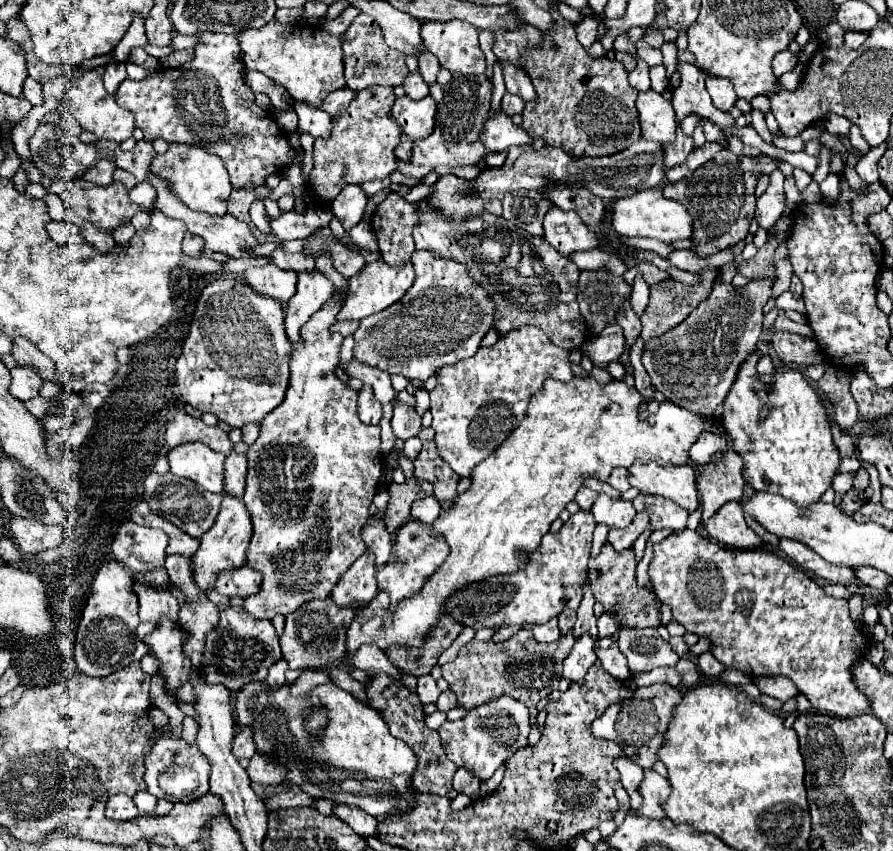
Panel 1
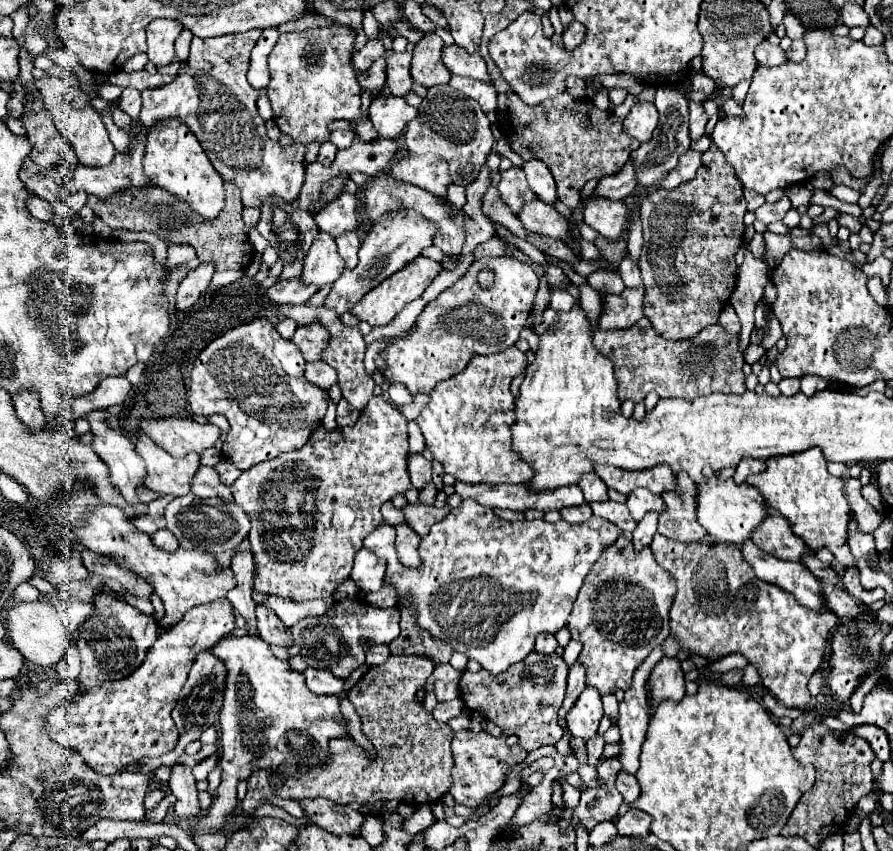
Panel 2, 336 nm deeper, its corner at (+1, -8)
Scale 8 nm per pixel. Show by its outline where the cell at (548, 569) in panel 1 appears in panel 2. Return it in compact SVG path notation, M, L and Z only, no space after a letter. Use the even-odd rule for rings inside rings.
M463 500L459 508L453 508L447 518L437 522L429 536L421 540L419 556L423 564L417 570L405 568L397 560L387 524L379 526L379 534L369 534L363 544L367 550L387 560L385 584L395 586L397 606L403 604L403 598L409 592L409 608L417 610L417 624L421 628L427 628L435 638L451 644L455 652L477 660L487 672L501 674L511 664L527 658L527 654L533 652L537 634L557 632L567 626L567 616L579 594L583 578L603 548L615 542L619 536L621 530L615 524L595 516L583 524L569 524L565 520L555 524L547 524L545 520L505 522L499 520L491 508L485 508L475 500Z

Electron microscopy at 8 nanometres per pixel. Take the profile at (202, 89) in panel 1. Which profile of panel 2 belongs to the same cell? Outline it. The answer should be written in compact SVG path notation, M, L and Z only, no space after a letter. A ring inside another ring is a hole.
M247 30L241 34L227 34L219 38L193 38L191 42L191 56L187 64L181 66L177 78L161 88L145 90L143 96L143 108L141 108L141 122L151 128L157 120L165 118L179 118L183 124L191 128L191 132L201 142L205 154L209 156L213 168L221 174L223 180L233 182L241 190L243 206L259 208L263 200L267 200L271 194L277 194L285 200L295 200L299 196L299 190L303 186L305 176L305 146L301 142L293 142L291 146L281 146L279 142L273 142L265 134L265 122L257 114L255 100L265 94L265 90L255 90L247 82L247 70L249 70L249 58L255 42L259 40L261 30Z

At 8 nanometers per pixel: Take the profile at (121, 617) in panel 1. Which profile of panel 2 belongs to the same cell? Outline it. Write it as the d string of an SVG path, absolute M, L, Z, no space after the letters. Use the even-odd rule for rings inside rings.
M101 592L93 600L93 614L79 630L77 648L81 654L81 688L93 688L105 680L121 680L141 666L147 650L159 638L159 622L153 616L129 606L121 596Z

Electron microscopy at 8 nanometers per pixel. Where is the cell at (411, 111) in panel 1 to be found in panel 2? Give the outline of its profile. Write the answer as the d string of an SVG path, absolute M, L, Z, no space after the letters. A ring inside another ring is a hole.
M377 96L369 106L369 118L383 138L395 140L401 136L405 126L415 118L417 108L409 106L399 96Z

